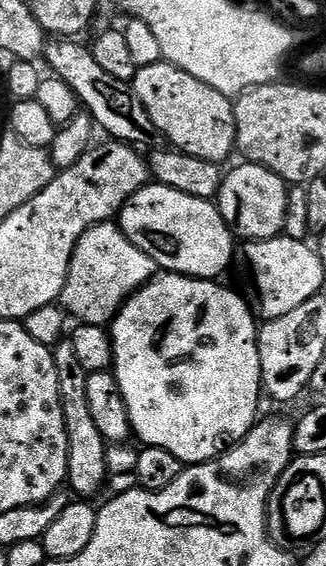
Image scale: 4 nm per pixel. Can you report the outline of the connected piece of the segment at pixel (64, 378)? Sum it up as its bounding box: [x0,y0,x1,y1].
[52,338,110,497]

